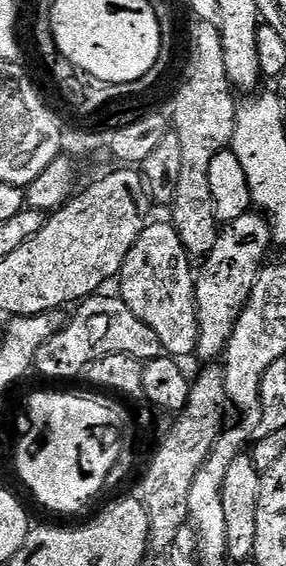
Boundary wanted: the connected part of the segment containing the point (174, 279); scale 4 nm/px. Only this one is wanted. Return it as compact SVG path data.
M146 224L135 247L127 255L119 274L122 301L147 323L157 335L166 354L177 359L193 357L200 338L200 319L197 317L195 265L183 247L175 227Z

